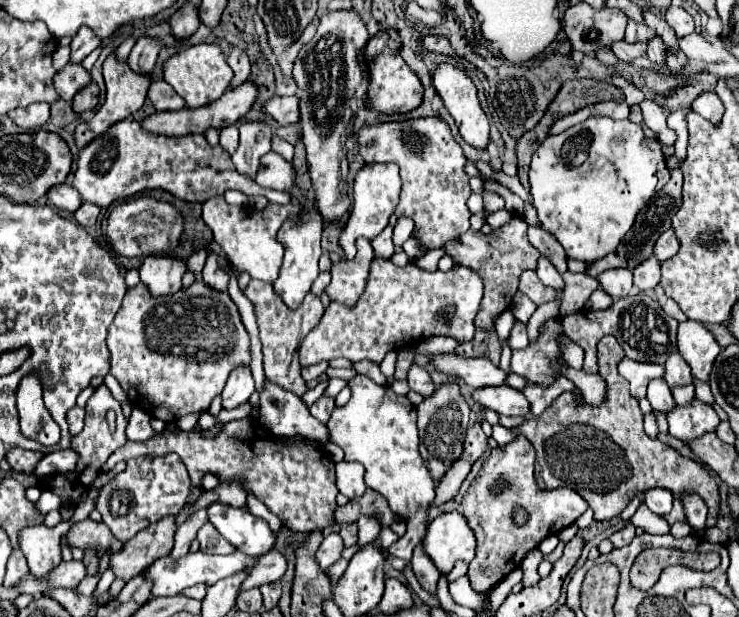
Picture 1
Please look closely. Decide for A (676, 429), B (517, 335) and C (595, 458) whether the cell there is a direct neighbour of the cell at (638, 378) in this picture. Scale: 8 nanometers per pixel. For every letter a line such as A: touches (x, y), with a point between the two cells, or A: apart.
A: apart
B: apart
C: touches (625, 379)

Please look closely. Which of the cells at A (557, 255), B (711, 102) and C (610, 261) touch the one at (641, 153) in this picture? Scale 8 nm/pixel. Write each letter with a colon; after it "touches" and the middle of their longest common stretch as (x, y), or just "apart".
A: touches (556, 240)
B: apart
C: touches (635, 220)

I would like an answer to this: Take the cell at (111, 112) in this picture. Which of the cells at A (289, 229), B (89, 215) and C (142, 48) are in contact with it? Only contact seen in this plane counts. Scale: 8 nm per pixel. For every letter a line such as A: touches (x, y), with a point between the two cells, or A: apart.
A: apart
B: apart
C: touches (136, 70)

